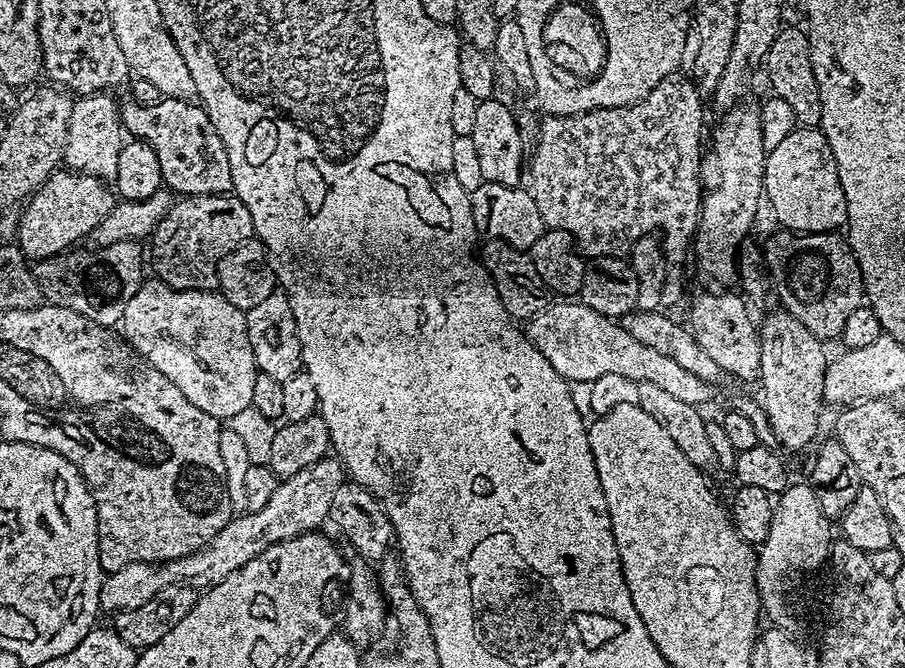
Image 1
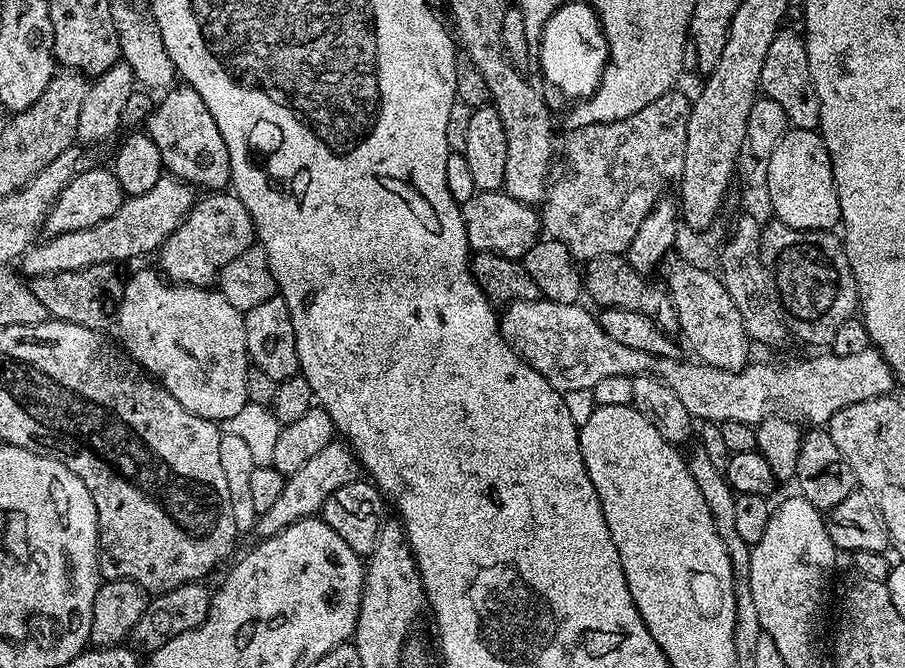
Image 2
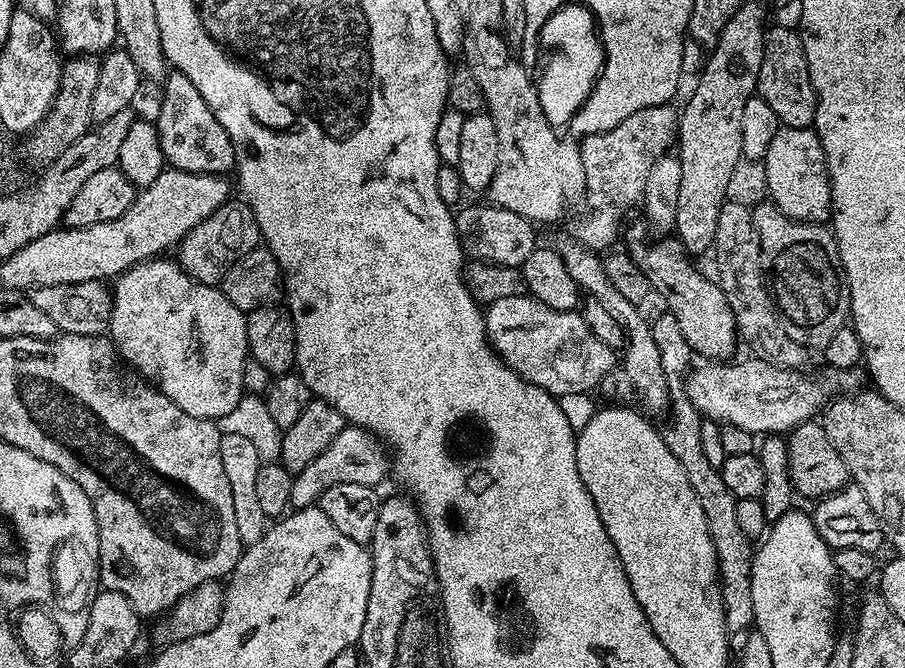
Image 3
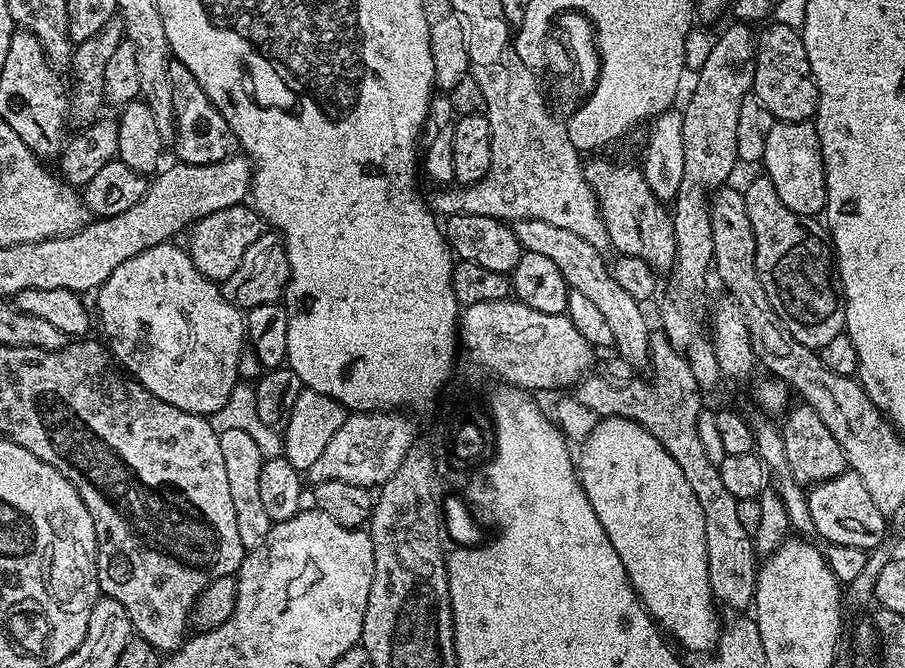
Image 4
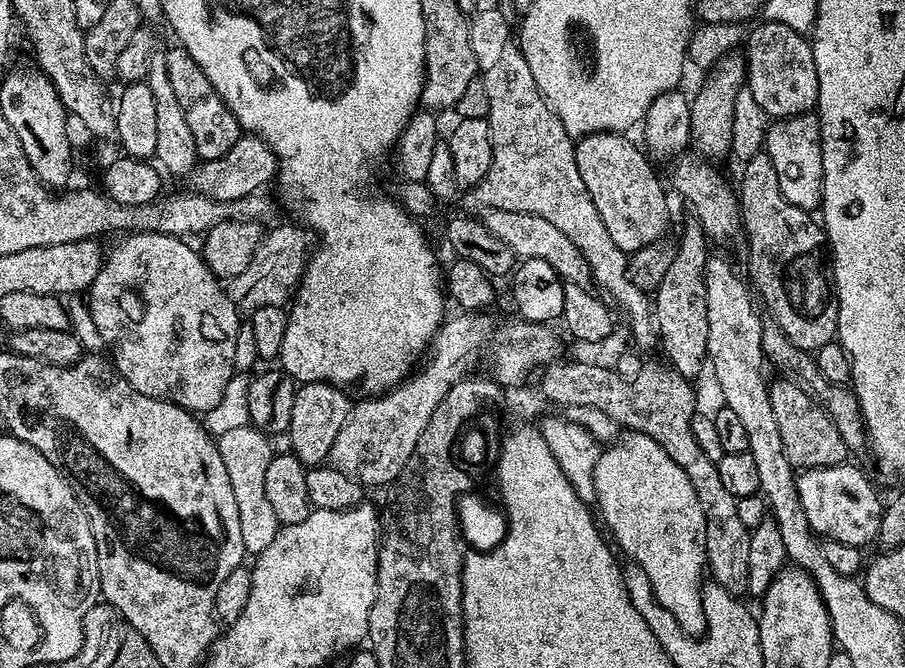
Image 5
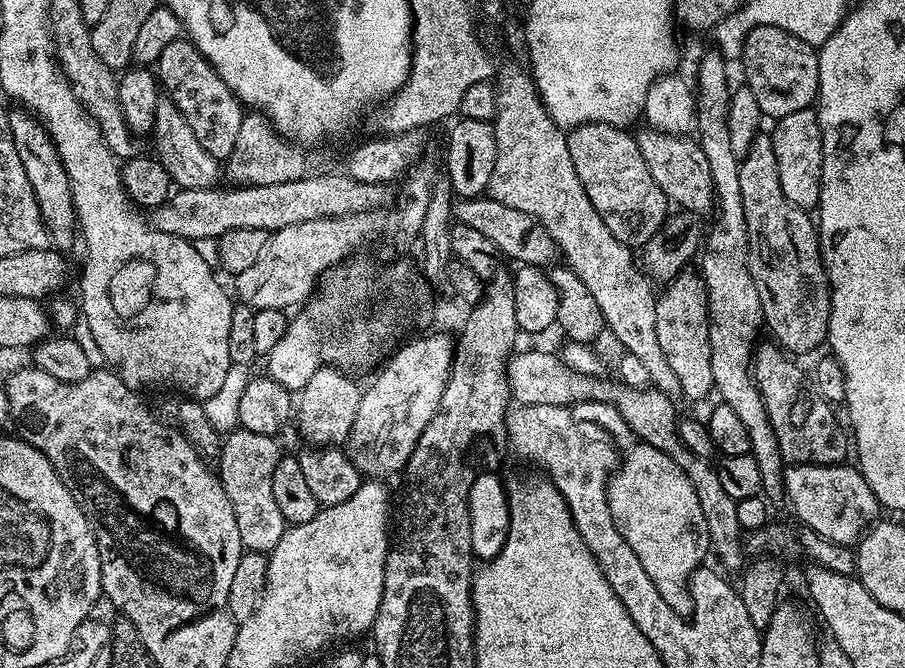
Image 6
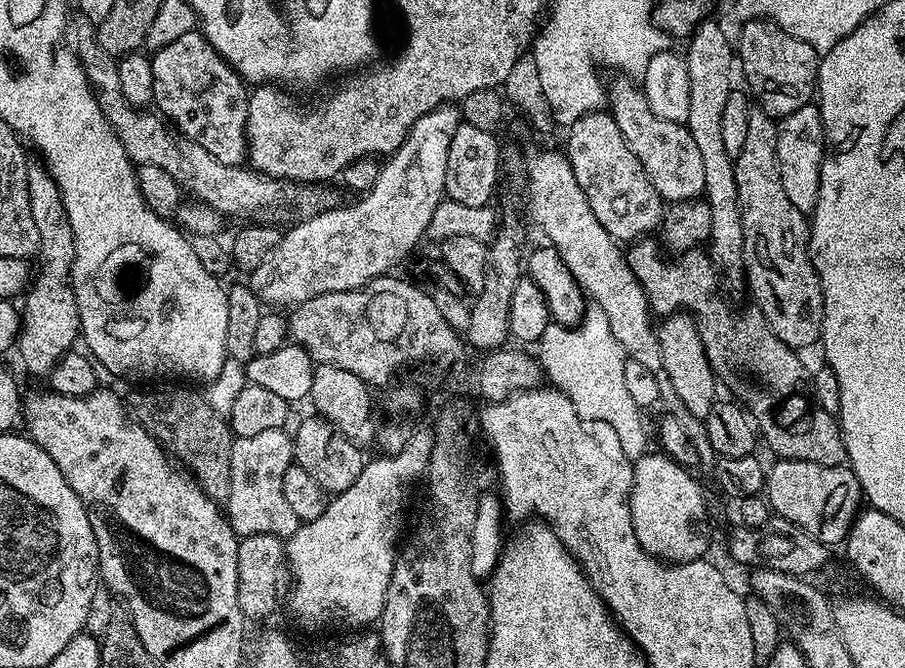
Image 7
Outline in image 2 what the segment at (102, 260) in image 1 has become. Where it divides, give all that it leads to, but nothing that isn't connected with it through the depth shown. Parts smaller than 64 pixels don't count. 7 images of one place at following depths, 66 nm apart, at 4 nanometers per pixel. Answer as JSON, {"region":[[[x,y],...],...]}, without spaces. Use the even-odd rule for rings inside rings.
{"region":[[[95,264],[94,266],[90,266],[89,268],[74,270],[73,272],[59,272],[58,274],[54,274],[53,276],[37,276],[31,281],[32,293],[34,294],[34,298],[38,298],[38,302],[42,302],[42,306],[46,306],[49,317],[58,320],[65,320],[66,322],[74,322],[78,326],[86,326],[87,328],[104,330],[107,329],[107,324],[111,325],[113,321],[115,321],[116,313],[119,312],[120,303],[122,302],[122,298],[124,297],[124,286],[126,280],[123,275],[120,277],[120,272],[118,269],[119,267],[117,267],[116,264]]]}

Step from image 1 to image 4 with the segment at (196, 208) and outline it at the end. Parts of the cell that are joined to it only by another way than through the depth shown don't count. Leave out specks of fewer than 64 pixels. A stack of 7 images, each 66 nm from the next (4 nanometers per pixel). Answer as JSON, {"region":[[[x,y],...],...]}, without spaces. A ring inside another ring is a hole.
{"region":[[[247,203],[235,204],[226,210],[218,210],[191,225],[192,237],[186,243],[186,251],[191,256],[194,266],[208,280],[223,282],[242,266],[242,258],[246,258],[246,250],[258,242],[265,231],[266,224],[255,207]]]}

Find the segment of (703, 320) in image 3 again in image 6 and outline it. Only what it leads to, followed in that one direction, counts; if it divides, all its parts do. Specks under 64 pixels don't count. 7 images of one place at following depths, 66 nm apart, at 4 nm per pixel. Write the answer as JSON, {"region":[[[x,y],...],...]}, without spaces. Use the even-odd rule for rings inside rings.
{"region":[[[579,124],[567,133],[570,158],[578,170],[578,182],[586,190],[598,218],[610,226],[620,243],[643,246],[669,219],[670,201],[654,182],[635,135],[614,124]]]}

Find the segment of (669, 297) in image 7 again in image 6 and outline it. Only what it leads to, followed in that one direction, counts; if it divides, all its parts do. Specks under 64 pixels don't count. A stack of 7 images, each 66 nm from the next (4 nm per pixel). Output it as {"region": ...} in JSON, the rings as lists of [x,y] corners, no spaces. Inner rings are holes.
{"region":[[[775,342],[767,343],[755,349],[754,379],[782,458],[789,465],[845,463],[850,456],[850,436],[841,417],[840,420],[836,417],[837,409],[816,395],[806,379],[805,369],[803,372],[789,353]]]}

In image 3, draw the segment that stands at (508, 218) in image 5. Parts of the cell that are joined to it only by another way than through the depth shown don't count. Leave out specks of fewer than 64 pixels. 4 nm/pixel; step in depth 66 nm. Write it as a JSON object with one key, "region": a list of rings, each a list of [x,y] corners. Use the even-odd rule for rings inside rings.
{"region":[[[564,234],[560,241],[555,241],[554,247],[556,253],[562,258],[562,262],[566,262],[566,270],[570,270],[570,278],[574,278],[581,293],[587,294],[602,306],[606,306],[606,310],[610,310],[610,314],[614,314],[614,318],[618,318],[618,322],[623,326],[626,343],[622,349],[622,367],[630,374],[635,399],[640,399],[639,407],[648,414],[667,413],[669,411],[667,378],[662,368],[658,346],[654,342],[651,323],[647,319],[644,321],[644,316],[640,313],[641,309],[637,305],[622,298],[622,294],[614,290],[610,278],[606,278],[603,259],[593,249],[578,242],[570,234]]]}

